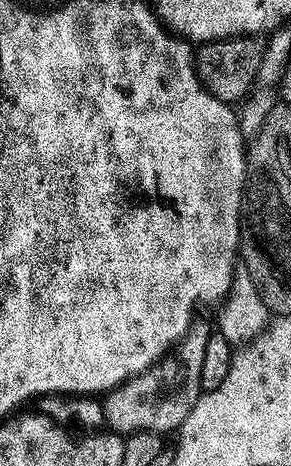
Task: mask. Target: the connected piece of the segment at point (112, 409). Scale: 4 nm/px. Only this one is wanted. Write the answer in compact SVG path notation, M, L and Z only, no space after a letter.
M203 321L194 322L192 326L197 333L184 332L171 353L166 354L161 362L153 364L140 375L134 375L125 383L120 383L104 396L103 408L108 426L113 426L117 431L125 431L124 433L173 433L180 428L202 388L203 349L211 334L211 328Z

